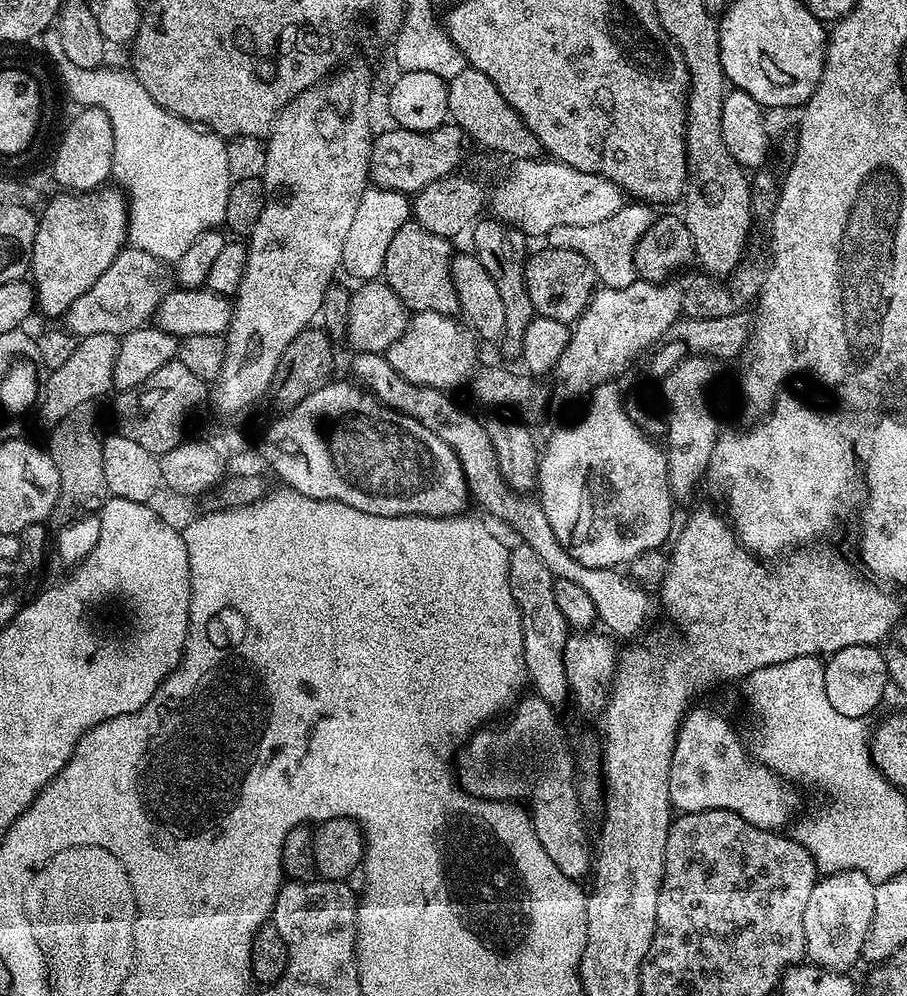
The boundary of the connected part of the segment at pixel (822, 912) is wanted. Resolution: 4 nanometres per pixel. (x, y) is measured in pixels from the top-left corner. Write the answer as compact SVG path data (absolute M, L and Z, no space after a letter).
M858 870L829 872L817 879L814 890L810 890L810 902L806 902L804 919L804 951L811 963L831 972L847 973L848 967L861 959L860 951L874 918L875 893L876 884Z

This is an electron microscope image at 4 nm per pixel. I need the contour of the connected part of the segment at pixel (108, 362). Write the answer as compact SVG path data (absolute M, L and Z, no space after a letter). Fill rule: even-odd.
M94 334L85 336L79 341L70 354L70 358L63 366L51 369L47 373L46 379L42 384L42 395L38 400L38 409L40 408L40 420L47 426L55 426L62 422L78 406L83 404L92 404L96 402L99 396L104 396L107 392L113 391L112 379L114 378L114 358L118 354L120 341L114 334Z

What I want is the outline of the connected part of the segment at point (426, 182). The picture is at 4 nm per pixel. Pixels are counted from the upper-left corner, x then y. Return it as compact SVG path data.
M445 122L433 132L415 132L397 126L375 137L368 159L368 178L375 187L415 194L457 171L464 156L466 137L458 125Z

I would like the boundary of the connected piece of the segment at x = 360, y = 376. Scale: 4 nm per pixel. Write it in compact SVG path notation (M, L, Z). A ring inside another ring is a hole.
M357 352L351 357L352 372L355 383L371 392L376 399L404 415L422 422L426 430L438 434L450 450L458 458L468 483L468 495L476 500L496 520L505 520L514 531L520 535L519 539L538 550L538 558L546 562L553 577L570 582L578 582L586 594L590 594L596 607L596 614L601 625L609 628L607 631L613 637L636 636L644 628L648 615L652 612L652 600L648 597L649 589L641 586L632 579L631 575L614 568L591 568L582 566L572 557L571 551L554 534L550 522L546 518L544 508L539 499L531 495L516 492L504 481L502 470L498 470L498 458L494 454L494 446L490 446L490 438L486 438L486 430L479 419L475 420L464 408L459 408L451 400L449 393L443 388L431 388L410 382L390 366L387 355L379 352Z

